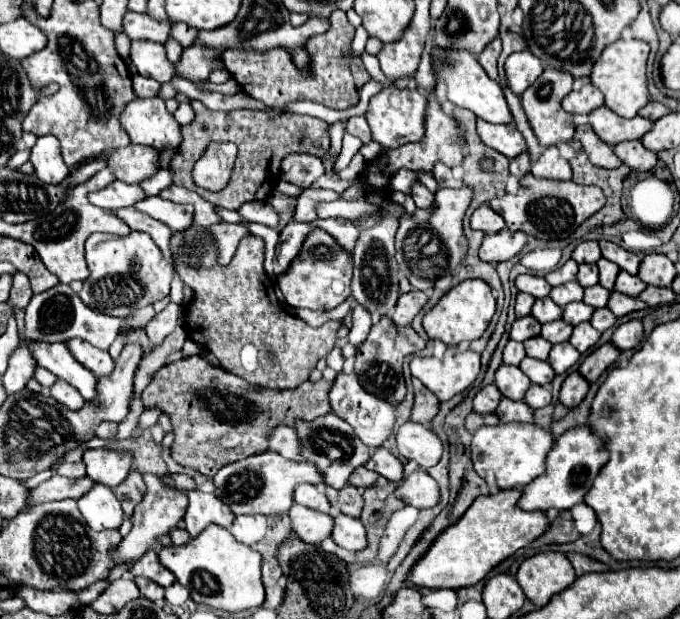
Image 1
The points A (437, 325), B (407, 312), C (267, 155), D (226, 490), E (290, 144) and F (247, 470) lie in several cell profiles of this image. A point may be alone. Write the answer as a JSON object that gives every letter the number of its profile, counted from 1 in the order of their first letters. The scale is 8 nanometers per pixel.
{"A":1,"B":2,"C":3,"D":4,"E":3,"F":4}

